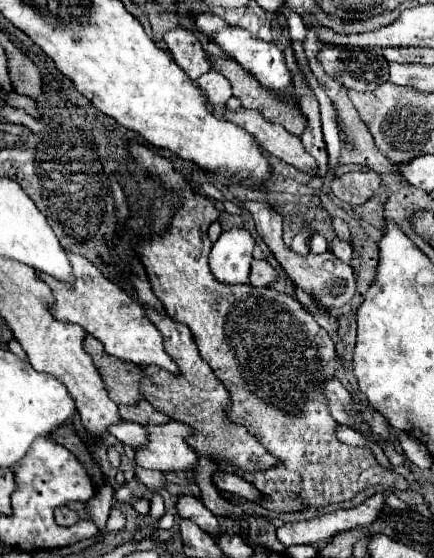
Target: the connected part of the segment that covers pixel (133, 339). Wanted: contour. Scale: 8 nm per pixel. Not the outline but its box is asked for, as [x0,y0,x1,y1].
[35,251,179,373]

